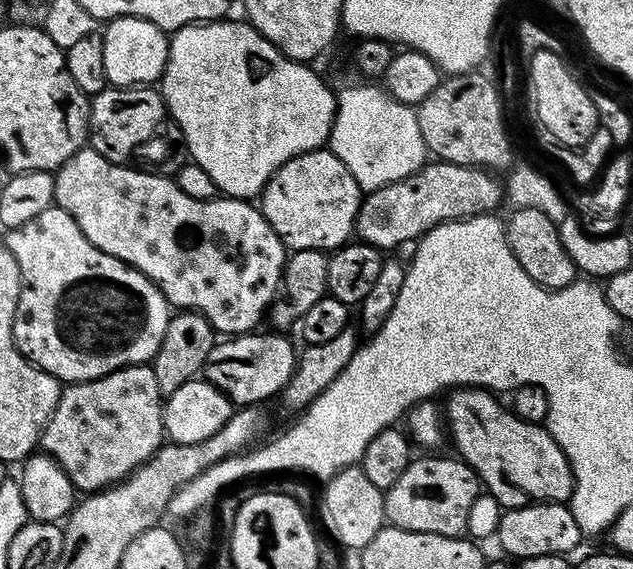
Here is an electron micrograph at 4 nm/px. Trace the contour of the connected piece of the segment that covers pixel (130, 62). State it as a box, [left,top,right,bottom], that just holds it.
[102,16,169,88]

